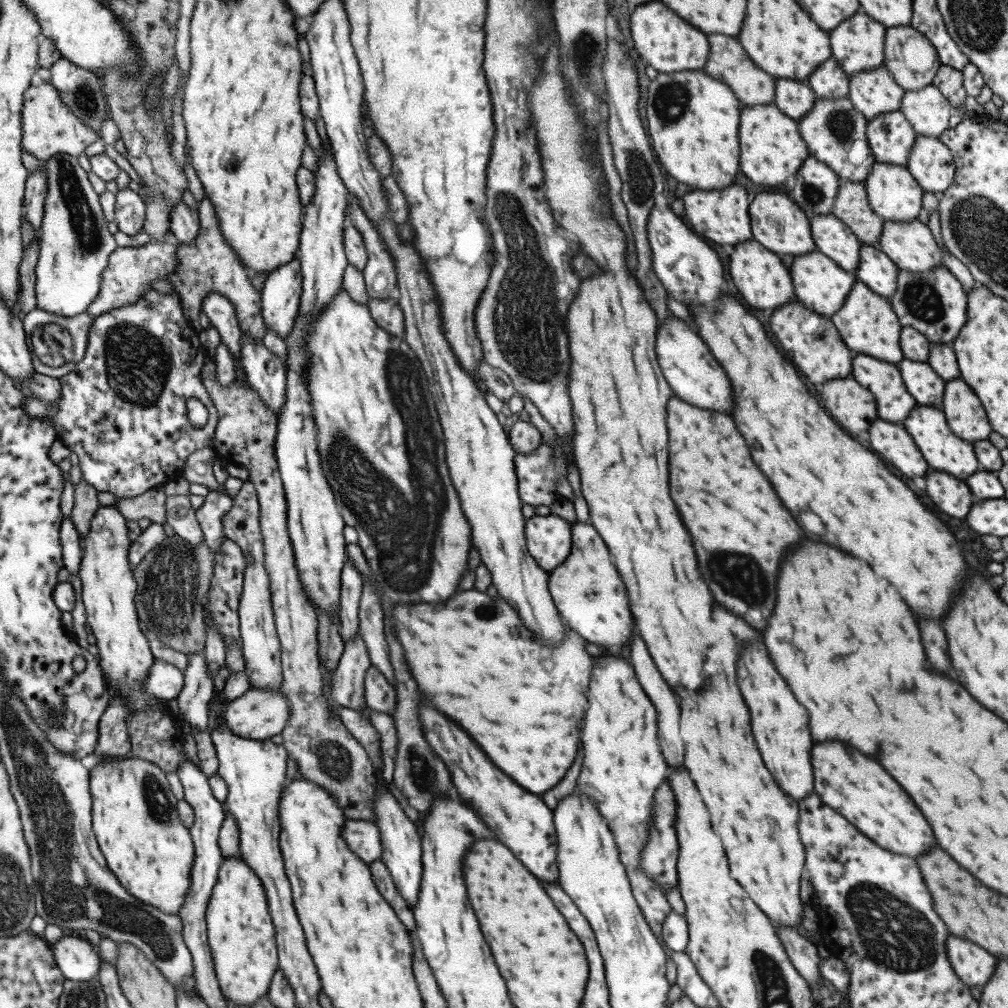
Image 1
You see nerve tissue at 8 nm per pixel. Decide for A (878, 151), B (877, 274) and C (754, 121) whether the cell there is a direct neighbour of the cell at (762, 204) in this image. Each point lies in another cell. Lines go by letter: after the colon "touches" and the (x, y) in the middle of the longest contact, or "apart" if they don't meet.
A: apart
B: apart
C: touches (778, 188)

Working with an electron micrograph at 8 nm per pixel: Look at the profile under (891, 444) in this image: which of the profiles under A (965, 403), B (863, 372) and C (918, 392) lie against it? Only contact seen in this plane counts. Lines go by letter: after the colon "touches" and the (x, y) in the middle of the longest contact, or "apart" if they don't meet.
A: apart
B: touches (888, 420)
C: apart

